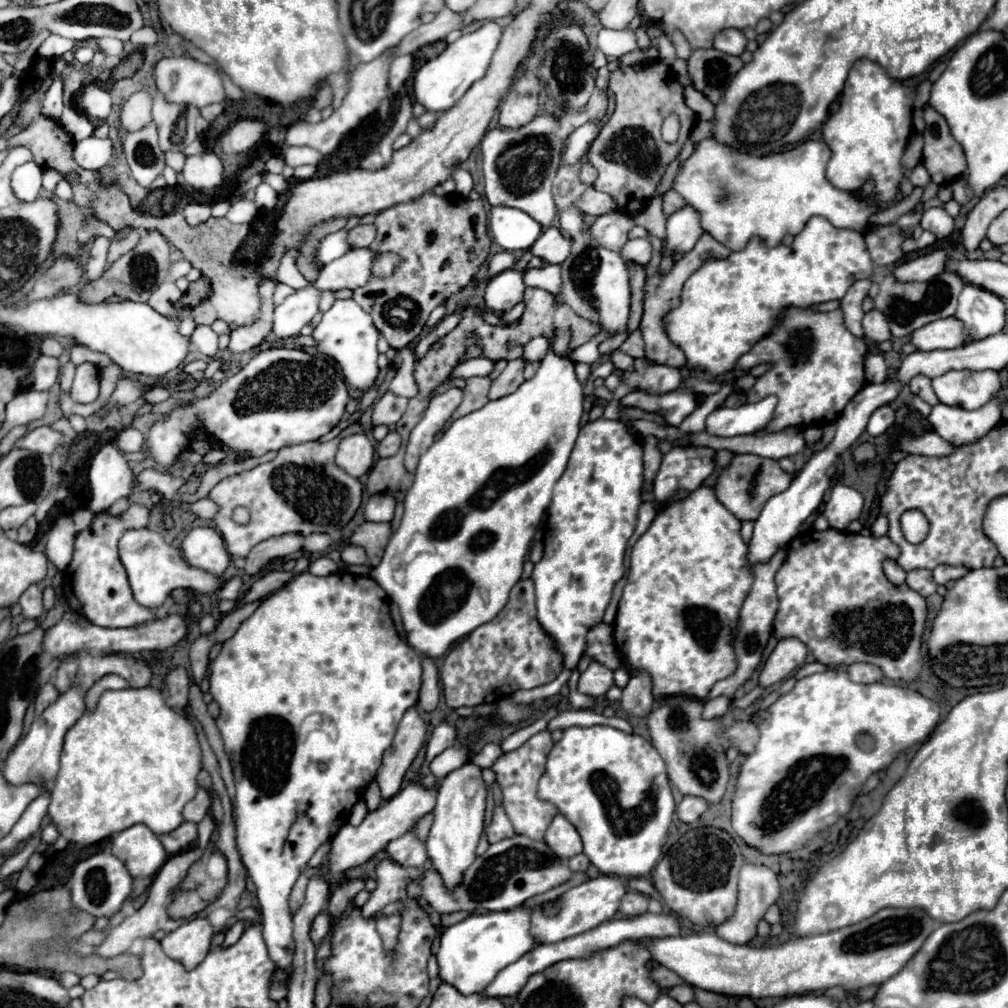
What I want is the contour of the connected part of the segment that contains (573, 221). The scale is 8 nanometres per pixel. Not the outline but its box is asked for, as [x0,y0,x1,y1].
[552,163,630,335]

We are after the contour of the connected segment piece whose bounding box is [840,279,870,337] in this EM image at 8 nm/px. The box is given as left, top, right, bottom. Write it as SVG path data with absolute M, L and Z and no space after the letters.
M870 279L856 281L848 289L848 293L844 295L844 299L840 301L840 309L844 313L844 325L856 337L864 337L864 331L862 331L864 311L862 311L860 305L862 305L862 299L866 297L866 293L868 293L868 287L870 287Z

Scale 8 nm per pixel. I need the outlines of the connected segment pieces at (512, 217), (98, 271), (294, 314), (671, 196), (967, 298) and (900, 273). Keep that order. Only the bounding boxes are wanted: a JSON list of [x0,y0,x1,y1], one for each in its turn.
[[488,207,542,251],[85,237,110,281],[272,285,320,339],[664,191,686,215],[954,283,1006,343],[892,249,950,281]]

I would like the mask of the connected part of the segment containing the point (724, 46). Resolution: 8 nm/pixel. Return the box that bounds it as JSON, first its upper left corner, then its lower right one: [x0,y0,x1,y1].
[712,29,746,55]

